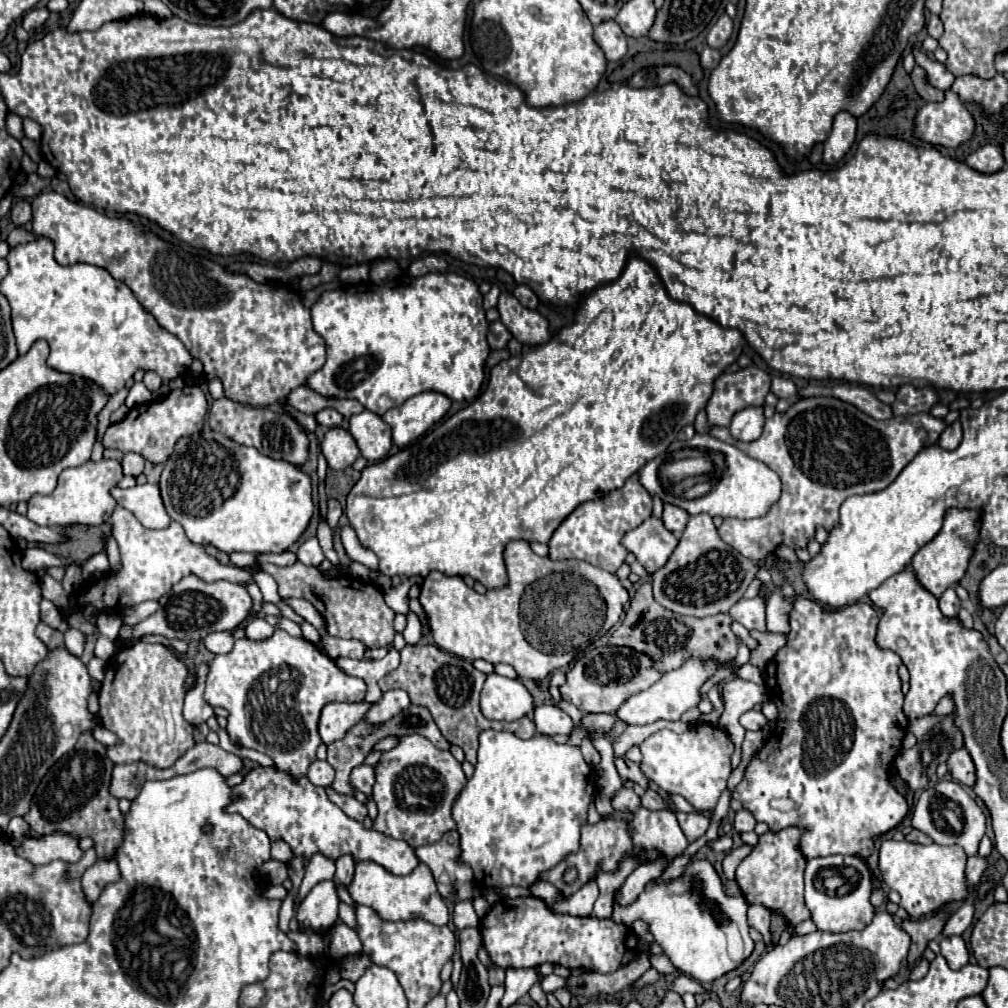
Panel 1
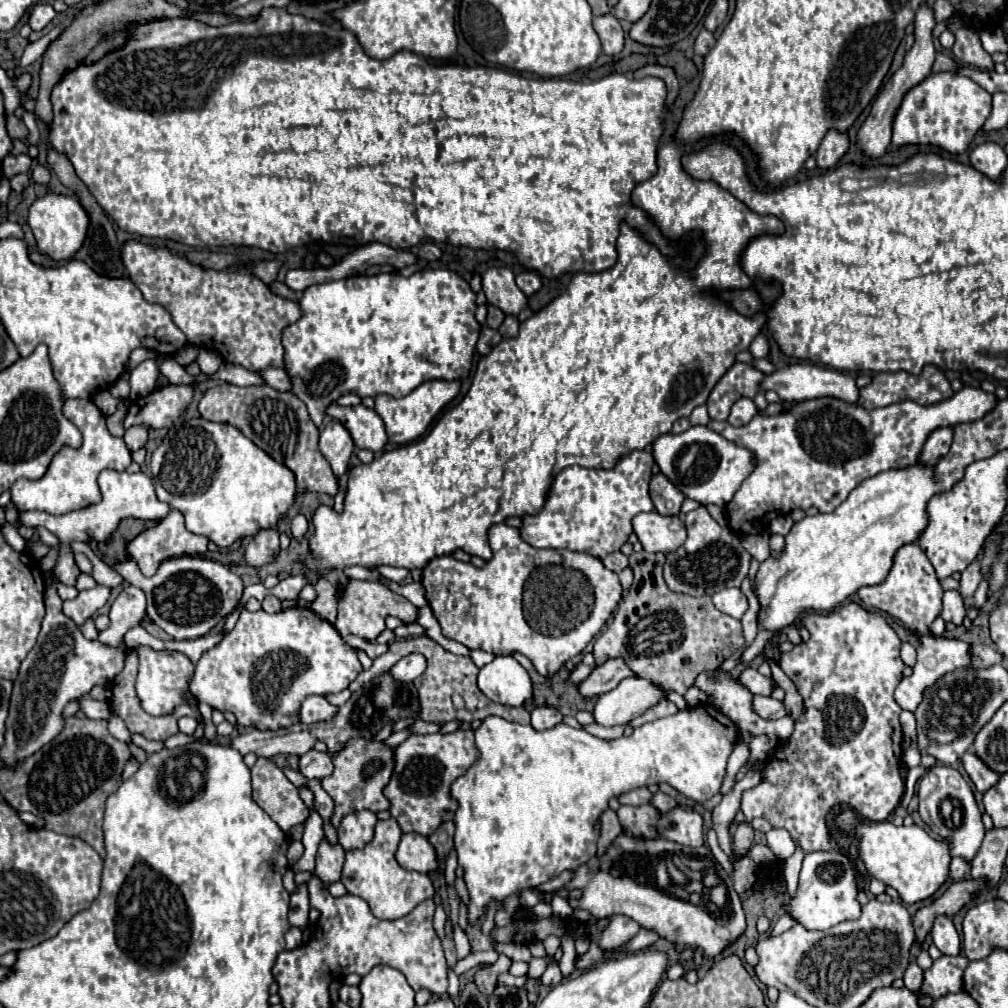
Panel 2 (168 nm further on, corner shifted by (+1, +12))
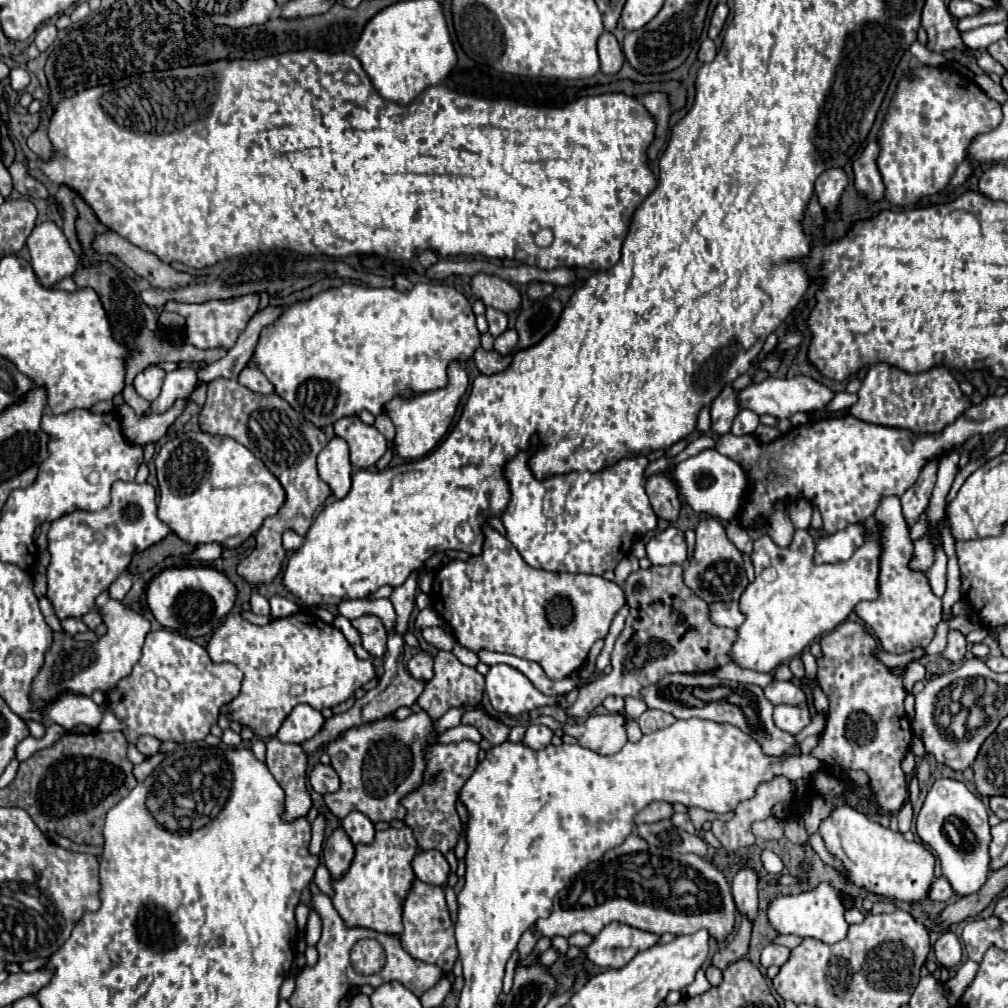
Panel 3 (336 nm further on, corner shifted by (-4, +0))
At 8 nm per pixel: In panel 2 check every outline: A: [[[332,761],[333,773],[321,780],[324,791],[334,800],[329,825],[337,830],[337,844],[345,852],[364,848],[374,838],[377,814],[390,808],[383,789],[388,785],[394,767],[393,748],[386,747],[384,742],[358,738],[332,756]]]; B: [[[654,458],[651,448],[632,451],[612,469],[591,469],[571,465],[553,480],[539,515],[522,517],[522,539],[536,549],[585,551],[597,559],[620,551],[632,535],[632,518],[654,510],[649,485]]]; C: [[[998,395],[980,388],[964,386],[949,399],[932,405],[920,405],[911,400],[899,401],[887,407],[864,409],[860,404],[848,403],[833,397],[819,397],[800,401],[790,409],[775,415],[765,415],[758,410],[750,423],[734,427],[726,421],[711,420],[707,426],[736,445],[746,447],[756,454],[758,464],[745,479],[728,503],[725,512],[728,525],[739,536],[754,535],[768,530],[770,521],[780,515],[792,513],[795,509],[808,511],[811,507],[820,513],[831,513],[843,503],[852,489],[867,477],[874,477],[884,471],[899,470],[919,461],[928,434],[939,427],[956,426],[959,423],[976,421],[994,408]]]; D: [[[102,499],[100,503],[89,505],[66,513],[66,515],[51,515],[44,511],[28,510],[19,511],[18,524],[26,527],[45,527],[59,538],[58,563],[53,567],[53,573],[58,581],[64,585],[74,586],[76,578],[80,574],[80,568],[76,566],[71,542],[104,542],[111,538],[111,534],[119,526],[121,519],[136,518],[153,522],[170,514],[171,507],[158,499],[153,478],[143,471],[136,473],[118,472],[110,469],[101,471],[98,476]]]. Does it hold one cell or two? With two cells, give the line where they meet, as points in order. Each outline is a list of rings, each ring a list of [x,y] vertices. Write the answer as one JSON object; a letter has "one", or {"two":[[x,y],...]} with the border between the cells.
{"A":{"two":[[376,814],[367,809],[351,811],[339,822],[336,827],[337,829]]},"B":"one","C":"one","D":"one"}

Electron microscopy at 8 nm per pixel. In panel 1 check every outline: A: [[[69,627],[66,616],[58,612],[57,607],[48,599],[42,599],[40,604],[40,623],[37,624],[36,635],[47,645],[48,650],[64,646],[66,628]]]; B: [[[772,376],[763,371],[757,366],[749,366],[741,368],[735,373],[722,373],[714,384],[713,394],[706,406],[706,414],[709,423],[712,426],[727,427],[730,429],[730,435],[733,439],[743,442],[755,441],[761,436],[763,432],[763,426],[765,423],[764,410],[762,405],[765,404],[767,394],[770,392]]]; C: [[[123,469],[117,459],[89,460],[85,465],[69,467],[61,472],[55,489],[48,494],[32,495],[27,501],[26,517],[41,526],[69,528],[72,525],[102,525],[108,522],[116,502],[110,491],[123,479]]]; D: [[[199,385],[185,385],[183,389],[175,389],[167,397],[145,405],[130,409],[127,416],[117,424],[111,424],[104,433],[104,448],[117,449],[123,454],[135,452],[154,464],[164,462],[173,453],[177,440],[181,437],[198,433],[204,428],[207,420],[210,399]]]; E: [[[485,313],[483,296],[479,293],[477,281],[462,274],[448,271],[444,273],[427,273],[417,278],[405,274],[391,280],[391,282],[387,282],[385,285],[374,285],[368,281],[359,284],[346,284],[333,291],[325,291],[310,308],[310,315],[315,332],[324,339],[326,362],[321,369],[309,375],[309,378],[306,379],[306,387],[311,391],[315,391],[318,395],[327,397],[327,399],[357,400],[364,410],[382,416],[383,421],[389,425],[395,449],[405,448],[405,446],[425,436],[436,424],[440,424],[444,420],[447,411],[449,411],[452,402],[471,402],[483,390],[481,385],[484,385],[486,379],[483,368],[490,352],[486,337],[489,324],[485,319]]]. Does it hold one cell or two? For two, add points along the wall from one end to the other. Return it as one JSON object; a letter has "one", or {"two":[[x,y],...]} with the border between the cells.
{"A":{"two":[[40,621],[42,620],[62,632]]},"B":{"two":[[761,407],[751,405],[739,410],[731,418],[729,427]]},"C":"one","D":"one","E":{"two":[[452,401],[442,392],[424,390],[407,398],[397,406],[389,408],[382,416]]}}

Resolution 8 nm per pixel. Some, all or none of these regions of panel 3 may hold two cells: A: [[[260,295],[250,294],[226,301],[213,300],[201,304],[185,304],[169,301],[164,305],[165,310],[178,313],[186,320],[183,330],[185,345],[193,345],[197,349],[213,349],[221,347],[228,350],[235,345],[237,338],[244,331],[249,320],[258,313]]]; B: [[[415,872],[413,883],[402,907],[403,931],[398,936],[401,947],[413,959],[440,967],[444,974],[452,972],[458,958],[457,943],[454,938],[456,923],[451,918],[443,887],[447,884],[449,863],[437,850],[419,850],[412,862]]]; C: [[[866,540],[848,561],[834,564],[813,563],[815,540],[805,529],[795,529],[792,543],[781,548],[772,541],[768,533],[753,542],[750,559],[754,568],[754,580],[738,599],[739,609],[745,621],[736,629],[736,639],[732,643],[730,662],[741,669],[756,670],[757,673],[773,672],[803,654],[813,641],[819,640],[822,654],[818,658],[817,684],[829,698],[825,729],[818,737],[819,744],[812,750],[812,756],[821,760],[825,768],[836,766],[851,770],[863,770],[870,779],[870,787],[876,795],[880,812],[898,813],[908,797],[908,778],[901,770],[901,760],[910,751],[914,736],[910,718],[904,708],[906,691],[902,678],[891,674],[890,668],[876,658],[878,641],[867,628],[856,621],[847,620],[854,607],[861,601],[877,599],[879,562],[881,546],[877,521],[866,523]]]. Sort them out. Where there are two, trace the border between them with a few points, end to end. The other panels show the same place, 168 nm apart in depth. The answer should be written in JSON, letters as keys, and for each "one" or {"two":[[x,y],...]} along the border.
{"A":"one","B":{"two":[[415,876],[425,882],[442,887]]},"C":{"two":[[846,620],[832,629],[818,639]]}}

